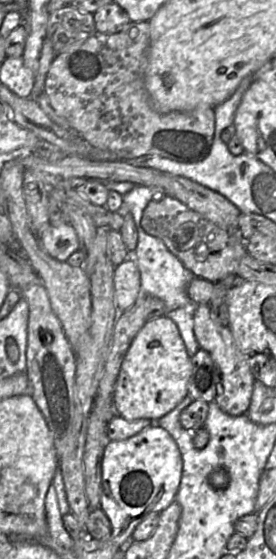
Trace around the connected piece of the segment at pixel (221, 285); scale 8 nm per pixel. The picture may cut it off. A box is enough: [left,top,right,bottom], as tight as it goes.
[187,275,237,326]

